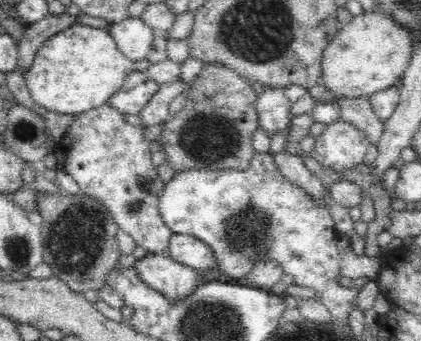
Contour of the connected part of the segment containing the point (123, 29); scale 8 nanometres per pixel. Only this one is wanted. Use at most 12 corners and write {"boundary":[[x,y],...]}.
{"boundary":[[141,17],[107,29],[119,50],[133,62],[145,60],[155,30]]}

